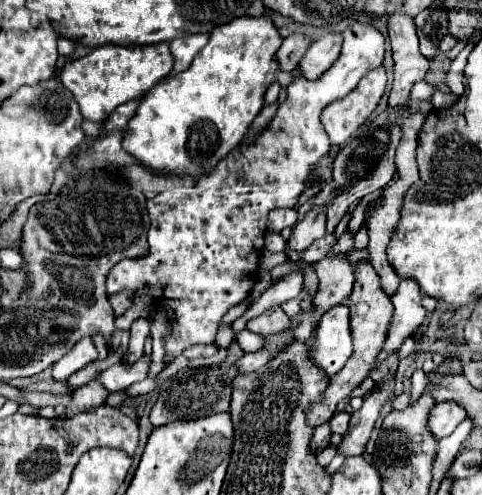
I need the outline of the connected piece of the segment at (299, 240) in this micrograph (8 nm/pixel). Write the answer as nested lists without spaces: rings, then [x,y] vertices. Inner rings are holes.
[[[324,204],[324,206],[314,206],[314,210],[306,212],[304,220],[300,220],[292,230],[292,236],[288,240],[290,250],[300,252],[308,248],[314,240],[326,236],[326,210],[328,206]]]

